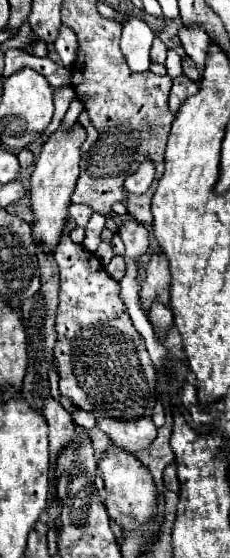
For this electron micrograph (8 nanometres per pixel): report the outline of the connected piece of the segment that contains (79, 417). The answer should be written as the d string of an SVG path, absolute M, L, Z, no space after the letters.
M77 409L72 413L72 418L76 424L86 429L97 427L97 421L93 414Z

